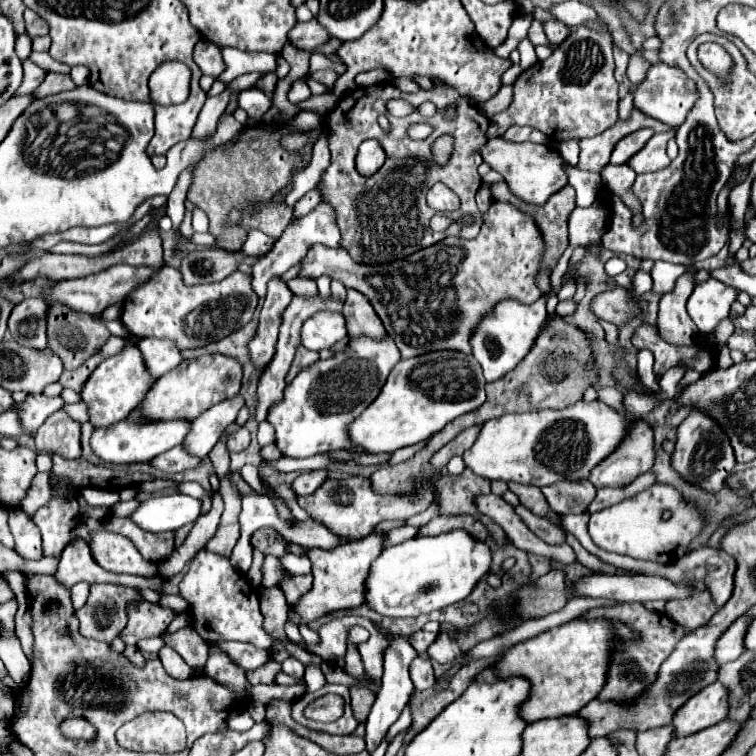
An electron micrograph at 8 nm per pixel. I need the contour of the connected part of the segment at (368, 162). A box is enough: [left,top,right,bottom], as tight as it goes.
[357,140,385,176]

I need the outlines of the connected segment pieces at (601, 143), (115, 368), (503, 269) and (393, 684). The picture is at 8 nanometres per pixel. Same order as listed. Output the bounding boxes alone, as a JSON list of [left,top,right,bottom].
[[577,110,671,172],[79,346,153,428],[297,202,543,358],[365,636,417,752]]

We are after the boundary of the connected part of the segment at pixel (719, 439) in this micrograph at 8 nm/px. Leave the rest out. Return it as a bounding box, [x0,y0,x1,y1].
[671,410,737,492]

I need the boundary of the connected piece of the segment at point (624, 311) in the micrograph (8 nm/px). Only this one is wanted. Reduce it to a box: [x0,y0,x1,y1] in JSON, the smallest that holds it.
[591,288,639,324]

